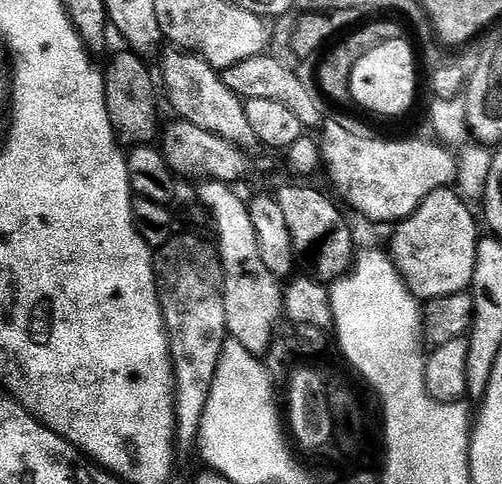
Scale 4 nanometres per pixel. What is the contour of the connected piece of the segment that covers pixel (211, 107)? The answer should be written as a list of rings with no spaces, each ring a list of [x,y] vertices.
[[[174,46],[164,47],[159,58],[158,75],[161,77],[161,88],[162,91],[163,88],[167,91],[167,100],[175,107],[179,120],[201,126],[201,130],[209,130],[225,138],[230,144],[248,146],[247,144],[256,143],[253,130],[249,126],[249,118],[245,114],[244,101],[240,100],[237,94],[233,94],[229,86],[225,86],[222,75],[210,62],[196,52],[185,52]]]

